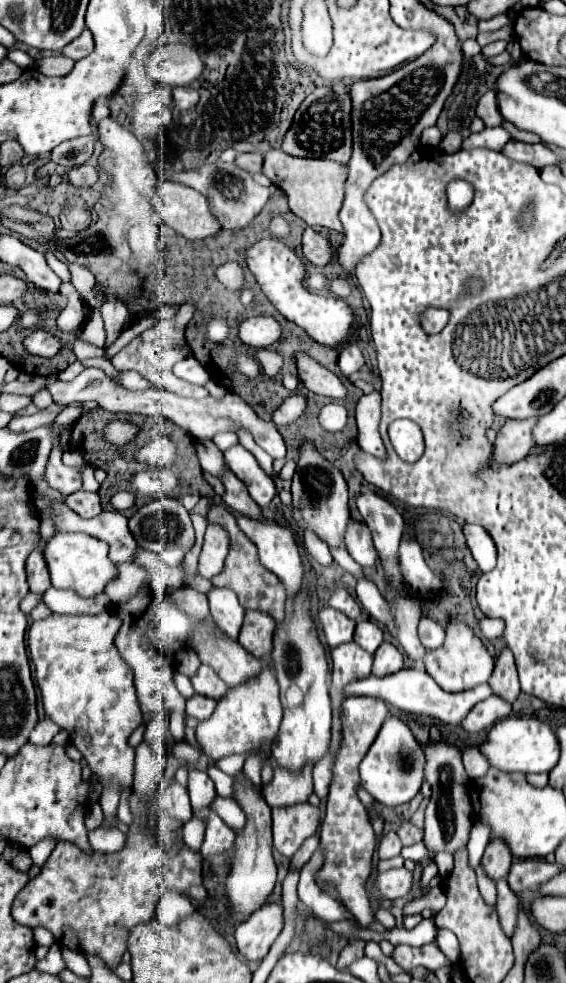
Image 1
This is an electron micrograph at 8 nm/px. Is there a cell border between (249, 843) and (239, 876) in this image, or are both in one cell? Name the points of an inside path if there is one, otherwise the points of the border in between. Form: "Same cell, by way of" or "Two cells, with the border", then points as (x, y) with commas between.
Same cell, by way of (248, 860)

